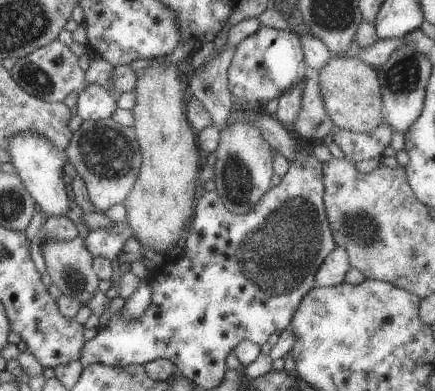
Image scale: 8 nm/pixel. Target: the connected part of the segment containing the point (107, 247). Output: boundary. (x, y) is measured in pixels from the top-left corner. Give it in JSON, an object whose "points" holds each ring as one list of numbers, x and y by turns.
{"points":[[115,222,109,227,90,230,86,238,86,248,93,257,106,257,109,261,117,258,118,253,123,249,125,241,134,236,129,222]]}

